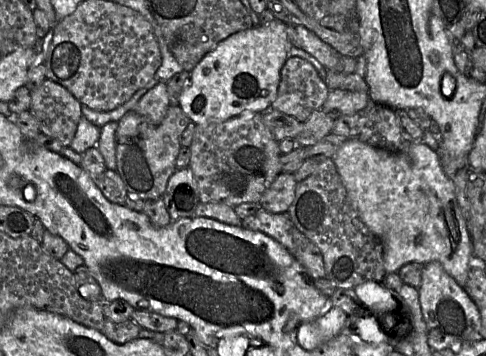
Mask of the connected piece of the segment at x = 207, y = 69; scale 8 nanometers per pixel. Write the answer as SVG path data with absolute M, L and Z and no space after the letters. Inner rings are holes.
M279 19L267 25L259 24L232 34L208 52L190 72L189 80L180 95L179 106L186 116L196 125L207 125L227 121L246 111L268 111L277 95L281 69L289 57L287 26Z

